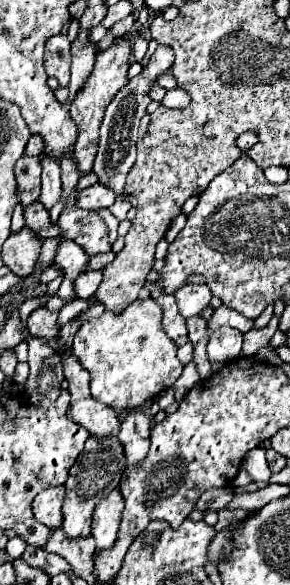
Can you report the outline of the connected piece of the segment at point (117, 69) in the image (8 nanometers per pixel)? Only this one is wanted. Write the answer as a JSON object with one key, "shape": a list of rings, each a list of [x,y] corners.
{"shape":[[[115,39],[113,45],[107,51],[99,53],[99,57],[95,61],[95,69],[91,71],[91,77],[87,79],[87,85],[83,85],[83,91],[79,91],[77,97],[71,101],[69,113],[71,113],[71,117],[77,125],[77,131],[79,131],[73,155],[75,155],[75,161],[77,161],[77,169],[83,175],[87,175],[91,171],[91,165],[95,161],[103,113],[105,113],[107,105],[111,103],[111,99],[115,97],[115,93],[127,83],[127,69],[129,69],[129,61],[131,61],[129,57],[131,57],[129,41],[127,39]]]}

